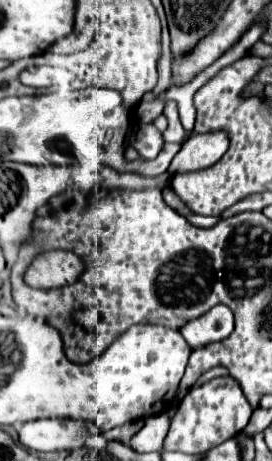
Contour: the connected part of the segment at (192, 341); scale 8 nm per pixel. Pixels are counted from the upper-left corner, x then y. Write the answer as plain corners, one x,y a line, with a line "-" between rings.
219,304
215,308
211,308
207,314
187,322
181,328
183,338
187,340
187,344
191,348
197,346
205,346
217,340
227,338
234,330
233,312
224,304

